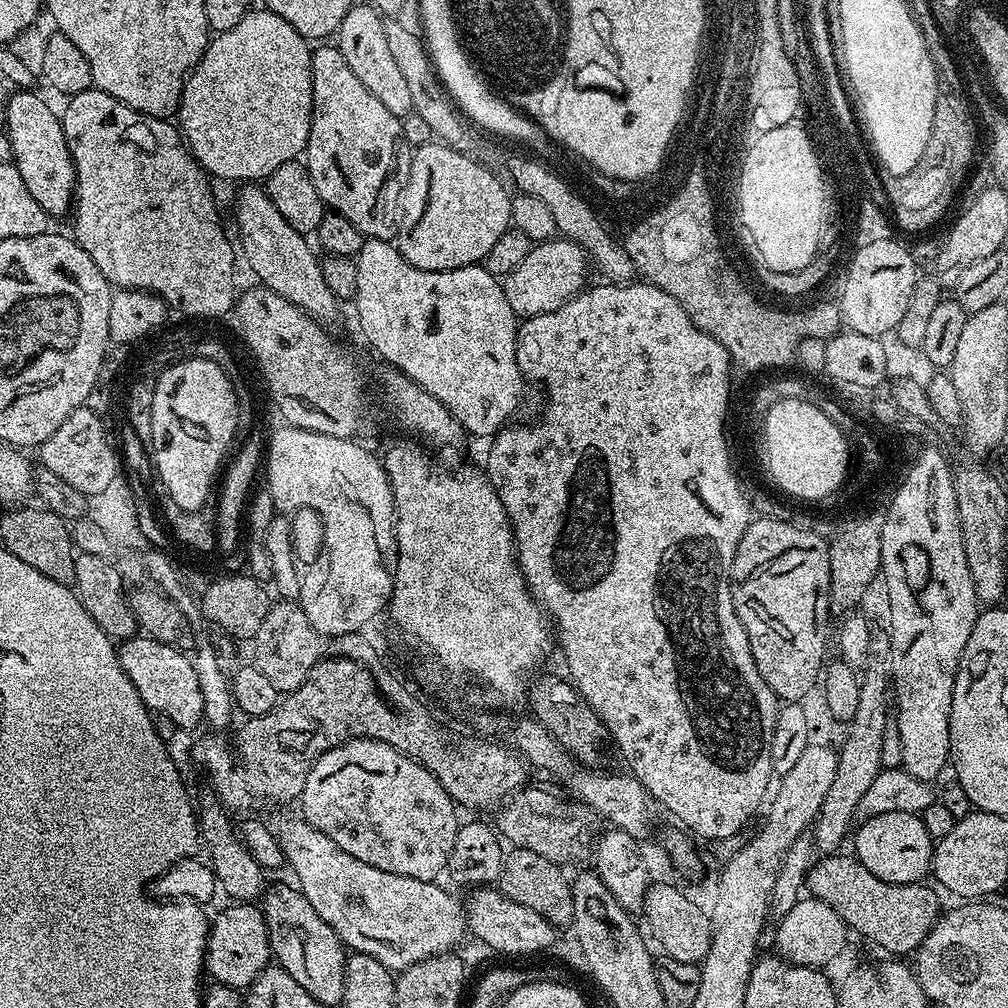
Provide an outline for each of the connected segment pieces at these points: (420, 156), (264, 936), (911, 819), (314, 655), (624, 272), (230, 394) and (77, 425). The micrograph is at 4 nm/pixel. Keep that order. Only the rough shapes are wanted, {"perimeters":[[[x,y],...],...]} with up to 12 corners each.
{"perimeters":[[[441,142],[413,151],[398,247],[418,270],[480,264],[510,192]],[[232,902],[211,917],[215,983],[247,990],[273,959],[263,911]],[[914,813],[855,829],[854,855],[883,882],[918,884],[934,841]],[[277,599],[250,641],[277,693],[306,682],[322,637],[299,603]],[[539,159],[508,170],[523,195],[539,196],[557,233],[584,249],[610,282],[635,271],[628,251],[580,194]],[[176,360],[152,390],[150,460],[205,507],[237,439],[233,381]],[[74,410],[40,445],[39,463],[92,497],[118,454],[101,417]]]}

